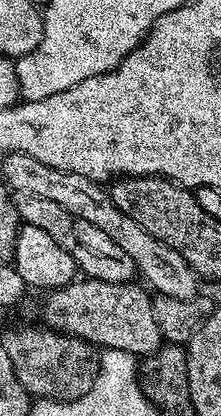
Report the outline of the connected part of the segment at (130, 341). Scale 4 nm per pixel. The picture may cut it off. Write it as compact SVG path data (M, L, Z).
M79 277L48 295L51 296L43 303L42 322L53 331L64 331L99 349L121 349L136 357L152 355L164 342L153 313L152 296L138 282L113 284Z

